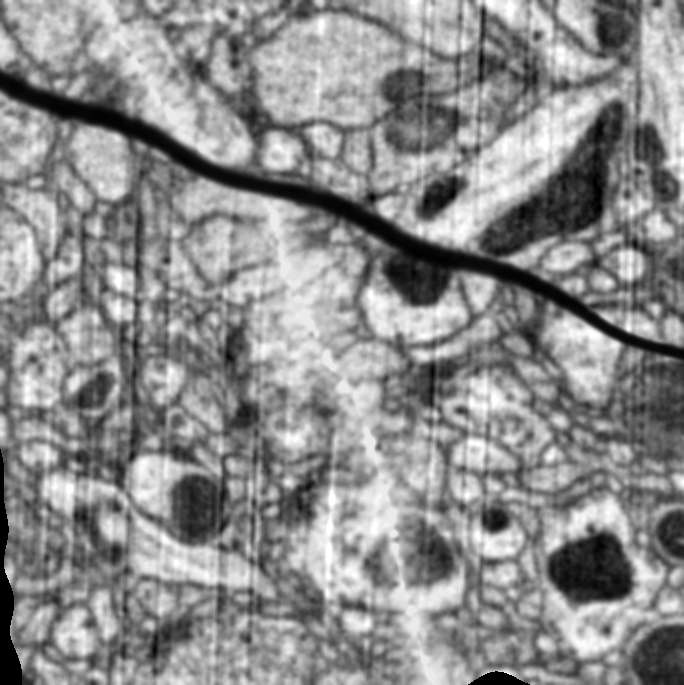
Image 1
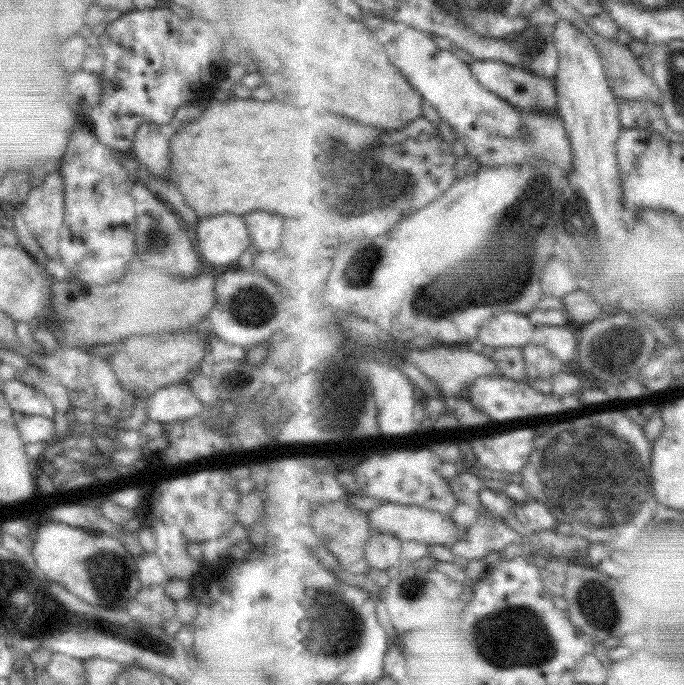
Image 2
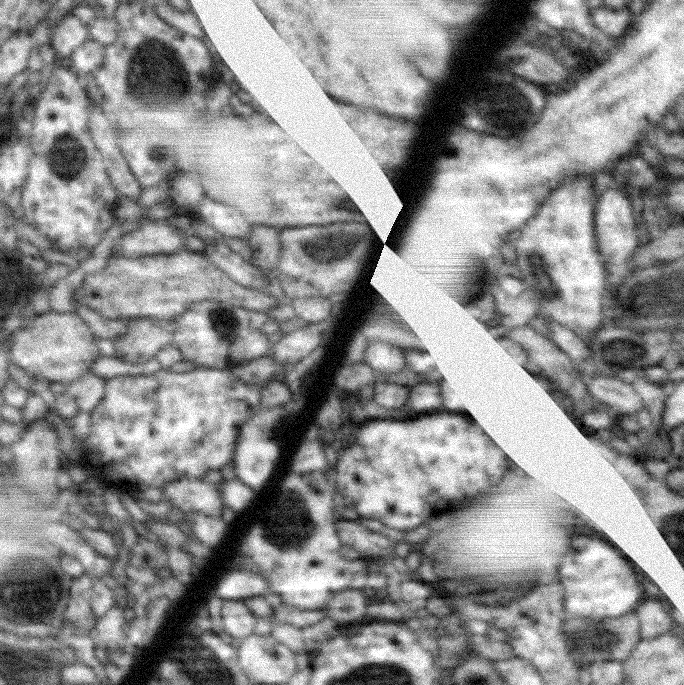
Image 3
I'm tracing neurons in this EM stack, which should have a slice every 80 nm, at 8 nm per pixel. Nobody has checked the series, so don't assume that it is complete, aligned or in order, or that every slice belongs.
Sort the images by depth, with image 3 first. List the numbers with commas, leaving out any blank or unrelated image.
3, 1, 2

